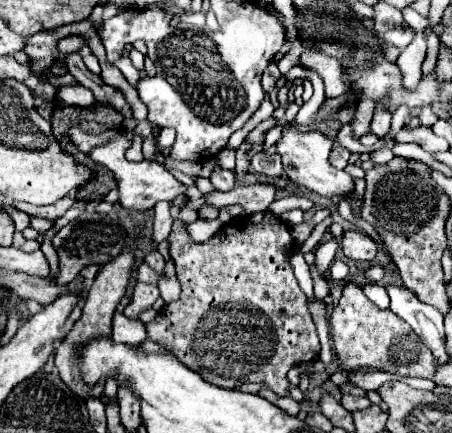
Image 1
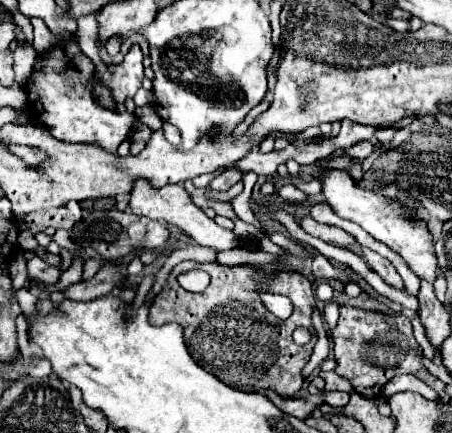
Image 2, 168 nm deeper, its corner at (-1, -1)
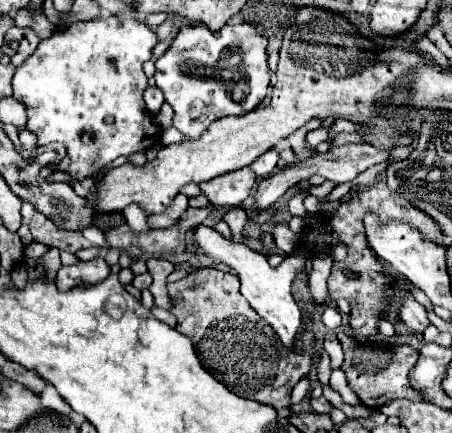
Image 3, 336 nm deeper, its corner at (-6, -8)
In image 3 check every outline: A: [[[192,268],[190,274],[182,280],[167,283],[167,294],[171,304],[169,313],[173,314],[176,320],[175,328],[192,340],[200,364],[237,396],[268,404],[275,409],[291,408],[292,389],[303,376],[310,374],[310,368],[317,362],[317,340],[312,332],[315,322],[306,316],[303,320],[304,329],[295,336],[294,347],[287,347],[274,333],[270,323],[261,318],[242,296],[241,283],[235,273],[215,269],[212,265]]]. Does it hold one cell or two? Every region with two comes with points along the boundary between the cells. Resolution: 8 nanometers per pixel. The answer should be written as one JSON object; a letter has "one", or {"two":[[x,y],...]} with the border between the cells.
{"A":"one"}

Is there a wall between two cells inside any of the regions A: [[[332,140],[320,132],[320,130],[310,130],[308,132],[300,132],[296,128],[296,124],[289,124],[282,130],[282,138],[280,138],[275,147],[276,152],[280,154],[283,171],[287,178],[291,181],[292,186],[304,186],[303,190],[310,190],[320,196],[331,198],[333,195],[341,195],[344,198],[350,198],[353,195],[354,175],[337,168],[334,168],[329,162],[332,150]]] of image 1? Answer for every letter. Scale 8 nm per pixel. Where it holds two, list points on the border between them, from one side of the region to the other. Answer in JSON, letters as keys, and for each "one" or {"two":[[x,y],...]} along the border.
{"A":"one"}

